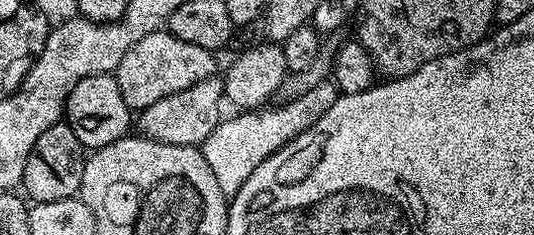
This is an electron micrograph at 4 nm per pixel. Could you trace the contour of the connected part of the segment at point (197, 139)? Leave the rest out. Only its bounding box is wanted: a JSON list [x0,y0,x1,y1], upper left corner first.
[136,75,224,146]

